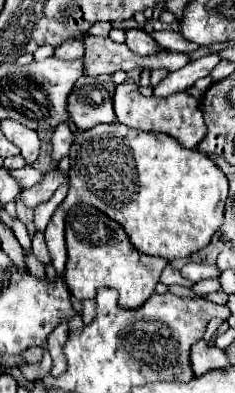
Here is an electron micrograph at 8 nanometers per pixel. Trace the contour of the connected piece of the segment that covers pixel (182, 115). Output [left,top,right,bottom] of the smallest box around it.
[114,83,206,149]

